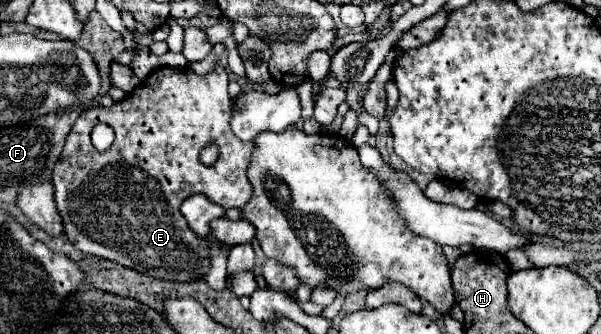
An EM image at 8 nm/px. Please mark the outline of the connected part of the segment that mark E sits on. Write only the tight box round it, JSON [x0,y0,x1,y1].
[53,64,255,282]

